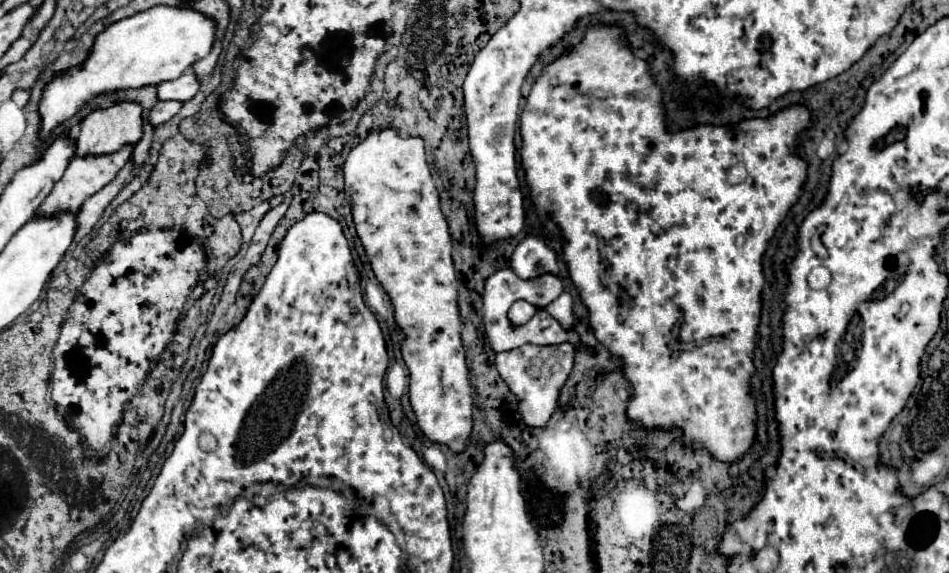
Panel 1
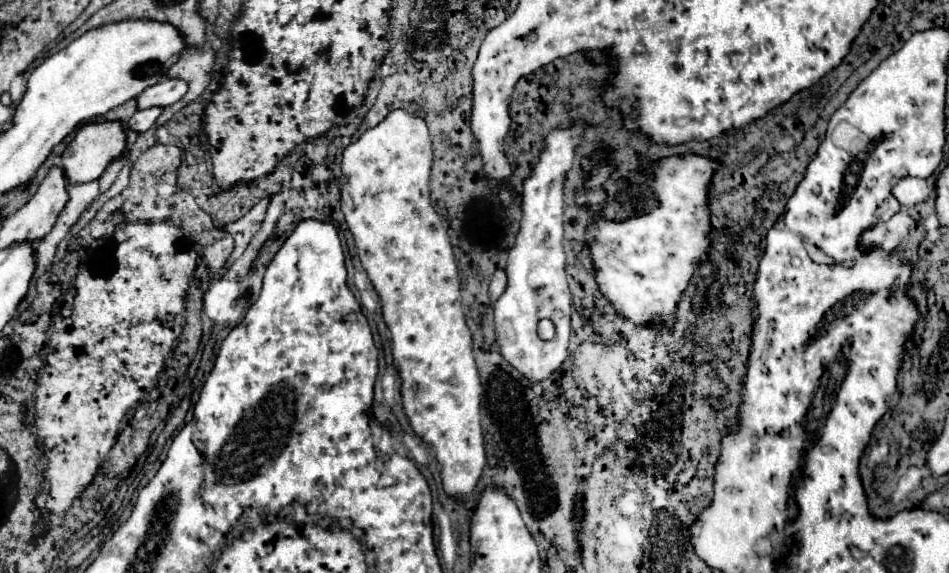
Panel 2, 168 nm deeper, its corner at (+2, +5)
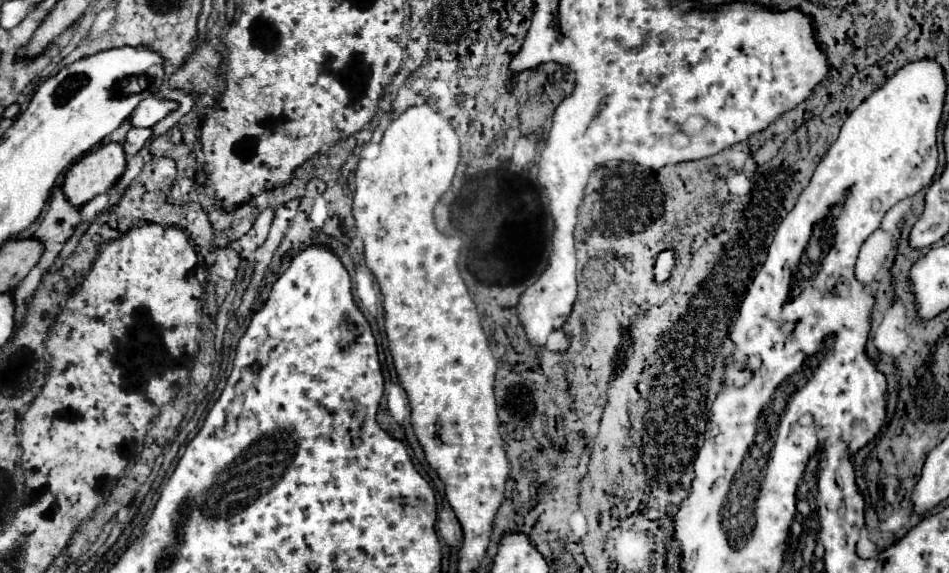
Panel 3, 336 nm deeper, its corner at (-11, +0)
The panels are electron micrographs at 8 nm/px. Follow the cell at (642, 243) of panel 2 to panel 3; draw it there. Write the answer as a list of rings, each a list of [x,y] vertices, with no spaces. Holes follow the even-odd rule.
[[[663,249],[657,253],[655,263],[653,263],[653,277],[657,283],[665,283],[671,277],[671,271],[675,267],[675,249]]]

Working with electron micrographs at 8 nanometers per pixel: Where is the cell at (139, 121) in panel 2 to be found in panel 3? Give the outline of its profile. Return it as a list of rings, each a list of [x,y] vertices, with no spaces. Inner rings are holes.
[[[133,127],[129,133],[127,133],[127,141],[125,141],[125,153],[127,155],[133,155],[133,153],[137,153],[143,145],[145,145],[145,141],[151,137],[151,133],[153,133],[153,129],[151,127],[143,127],[143,129],[139,129],[139,127]]]

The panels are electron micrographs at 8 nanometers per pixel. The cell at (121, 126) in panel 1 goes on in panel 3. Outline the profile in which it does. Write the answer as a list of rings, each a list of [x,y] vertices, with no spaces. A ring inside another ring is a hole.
[[[105,143],[85,153],[71,165],[65,175],[63,191],[73,205],[83,205],[107,191],[107,187],[123,175],[125,153],[121,143]]]

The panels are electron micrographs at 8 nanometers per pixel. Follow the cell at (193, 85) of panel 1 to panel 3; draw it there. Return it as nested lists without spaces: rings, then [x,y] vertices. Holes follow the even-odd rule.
[[[151,95],[137,105],[129,121],[133,127],[153,127],[157,121],[161,121],[163,117],[167,117],[167,113],[175,109],[179,109],[179,101]]]

